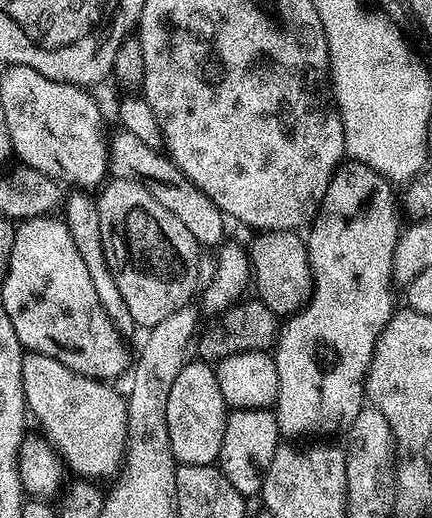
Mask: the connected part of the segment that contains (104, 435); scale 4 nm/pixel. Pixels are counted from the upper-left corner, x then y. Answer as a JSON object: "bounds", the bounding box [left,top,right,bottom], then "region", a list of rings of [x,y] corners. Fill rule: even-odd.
{"bounds":[21,352,128,479],"region":[[[26,352],[21,358],[21,378],[28,412],[41,424],[44,440],[52,445],[64,468],[81,479],[116,478],[122,472],[128,443],[128,407],[126,398],[112,389],[112,384],[96,377],[84,377],[42,353]]]}

